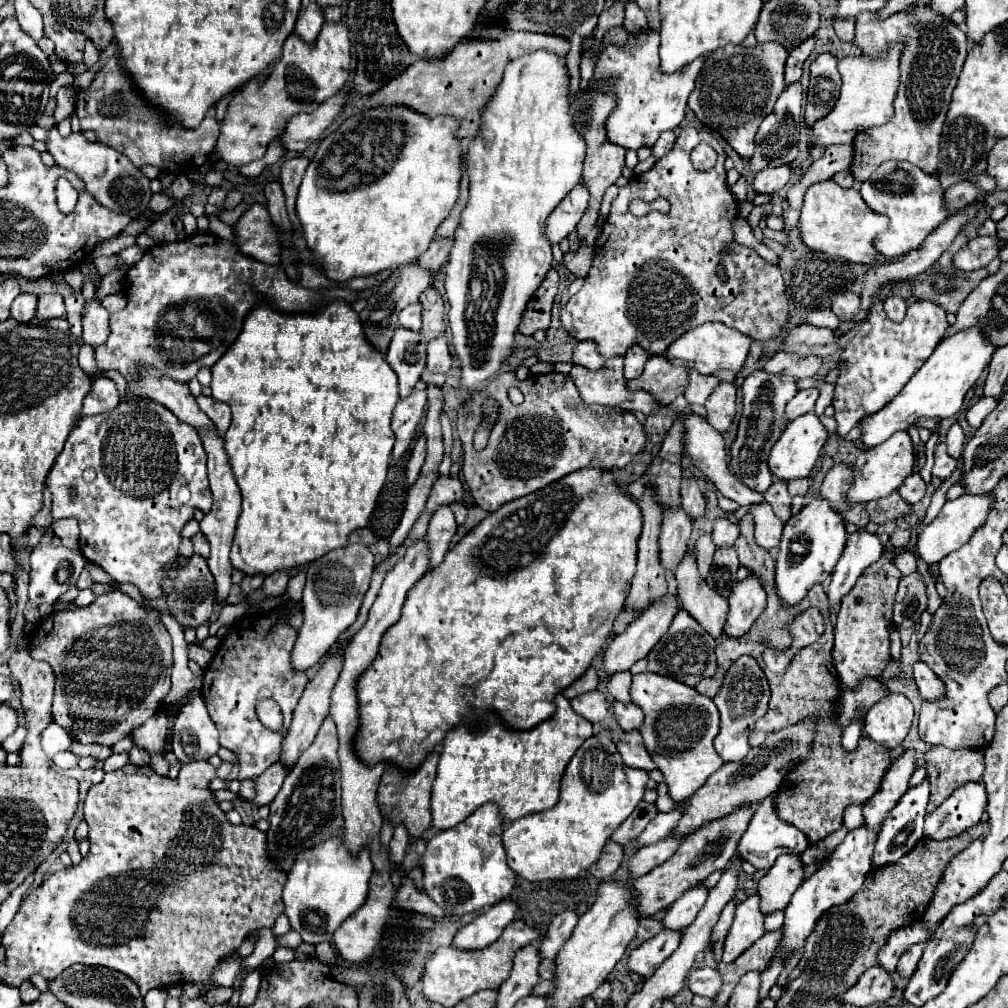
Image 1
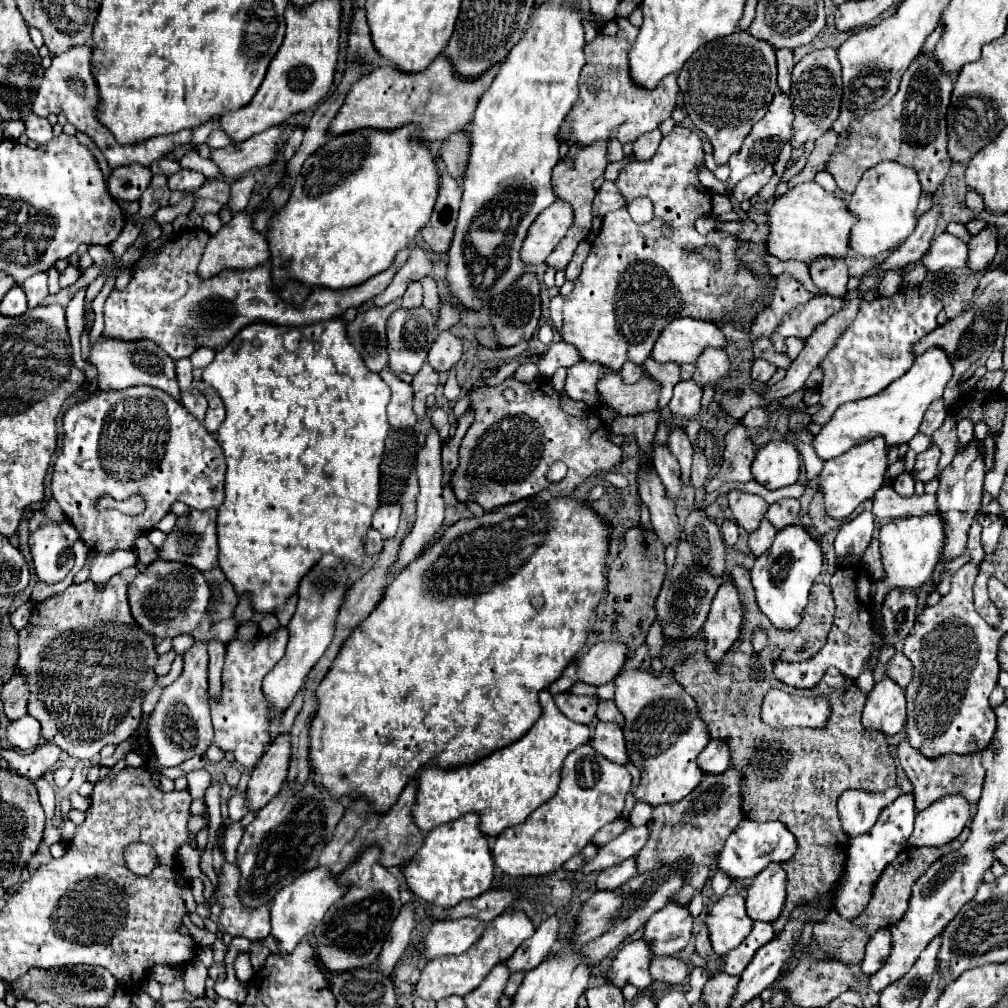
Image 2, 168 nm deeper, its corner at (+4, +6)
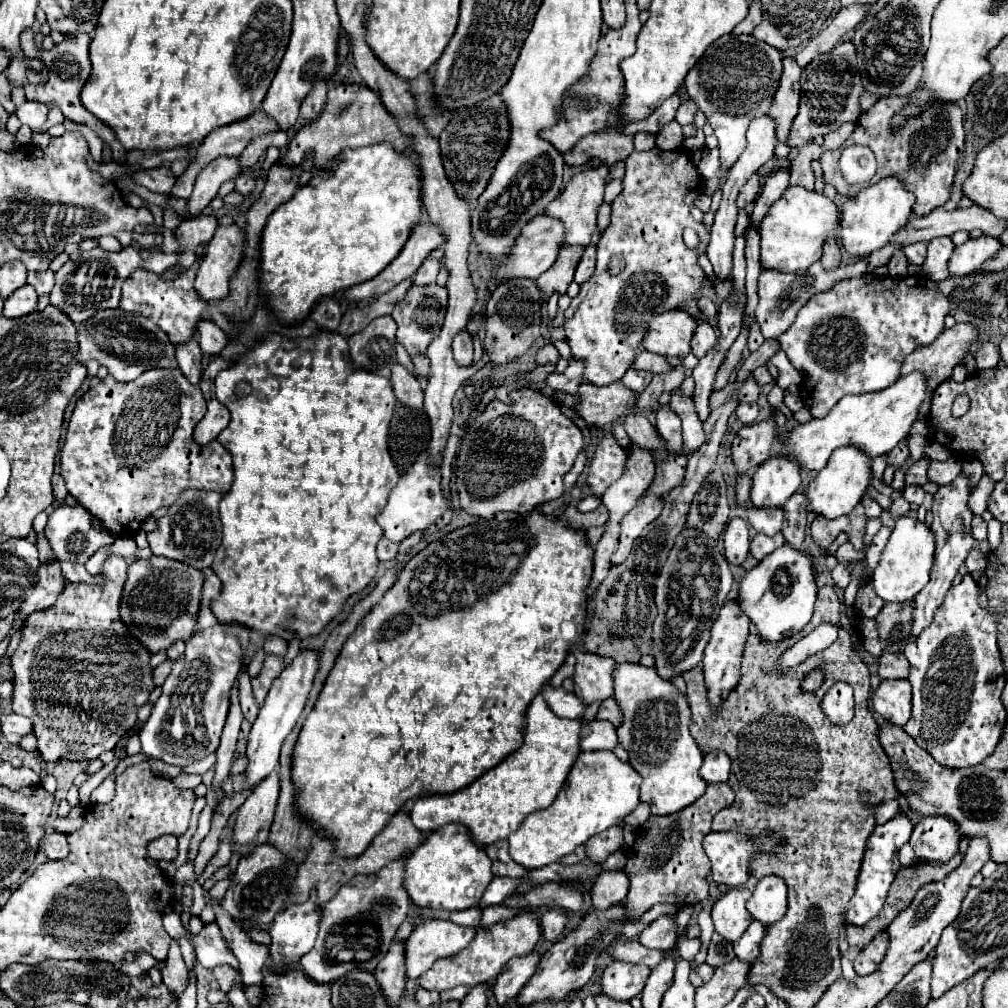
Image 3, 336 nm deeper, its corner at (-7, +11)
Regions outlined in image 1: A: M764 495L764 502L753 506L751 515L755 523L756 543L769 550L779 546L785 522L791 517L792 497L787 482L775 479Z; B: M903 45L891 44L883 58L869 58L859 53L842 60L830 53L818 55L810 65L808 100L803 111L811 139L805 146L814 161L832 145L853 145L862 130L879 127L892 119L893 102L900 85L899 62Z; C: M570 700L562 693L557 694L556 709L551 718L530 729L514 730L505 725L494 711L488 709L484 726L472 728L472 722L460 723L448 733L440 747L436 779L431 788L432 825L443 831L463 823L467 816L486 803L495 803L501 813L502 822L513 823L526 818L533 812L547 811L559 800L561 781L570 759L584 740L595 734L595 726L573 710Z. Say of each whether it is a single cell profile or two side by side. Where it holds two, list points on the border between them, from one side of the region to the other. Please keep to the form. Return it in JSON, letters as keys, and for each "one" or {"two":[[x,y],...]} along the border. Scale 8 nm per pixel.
{"A":{"two":[[765,500],[773,513],[784,523]]},"B":{"two":[[839,61],[836,65],[840,77],[840,89],[837,99],[831,109],[810,128]]},"C":"one"}

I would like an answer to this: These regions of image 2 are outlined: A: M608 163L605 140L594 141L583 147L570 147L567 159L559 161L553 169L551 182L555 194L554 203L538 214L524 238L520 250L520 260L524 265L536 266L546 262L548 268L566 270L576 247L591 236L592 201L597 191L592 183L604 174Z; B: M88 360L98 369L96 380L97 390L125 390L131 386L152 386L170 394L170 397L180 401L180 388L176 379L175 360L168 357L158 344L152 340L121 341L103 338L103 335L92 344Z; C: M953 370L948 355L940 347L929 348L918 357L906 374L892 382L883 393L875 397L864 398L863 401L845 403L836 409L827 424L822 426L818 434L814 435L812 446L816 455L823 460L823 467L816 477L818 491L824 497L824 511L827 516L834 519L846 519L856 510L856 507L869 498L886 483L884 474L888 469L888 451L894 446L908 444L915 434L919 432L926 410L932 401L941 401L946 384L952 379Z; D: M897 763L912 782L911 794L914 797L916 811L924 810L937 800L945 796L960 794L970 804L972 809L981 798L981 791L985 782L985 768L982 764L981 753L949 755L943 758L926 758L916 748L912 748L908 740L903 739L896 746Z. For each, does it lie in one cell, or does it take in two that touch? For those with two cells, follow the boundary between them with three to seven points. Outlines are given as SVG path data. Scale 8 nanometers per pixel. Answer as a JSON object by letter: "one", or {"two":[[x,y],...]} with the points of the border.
{"A":{"two":[[555,201],[565,201],[571,207],[572,221],[563,237],[545,259],[546,261]]},"B":"one","C":{"two":[[887,451],[883,439],[877,436],[853,445],[843,453],[823,461]]},"D":"one"}

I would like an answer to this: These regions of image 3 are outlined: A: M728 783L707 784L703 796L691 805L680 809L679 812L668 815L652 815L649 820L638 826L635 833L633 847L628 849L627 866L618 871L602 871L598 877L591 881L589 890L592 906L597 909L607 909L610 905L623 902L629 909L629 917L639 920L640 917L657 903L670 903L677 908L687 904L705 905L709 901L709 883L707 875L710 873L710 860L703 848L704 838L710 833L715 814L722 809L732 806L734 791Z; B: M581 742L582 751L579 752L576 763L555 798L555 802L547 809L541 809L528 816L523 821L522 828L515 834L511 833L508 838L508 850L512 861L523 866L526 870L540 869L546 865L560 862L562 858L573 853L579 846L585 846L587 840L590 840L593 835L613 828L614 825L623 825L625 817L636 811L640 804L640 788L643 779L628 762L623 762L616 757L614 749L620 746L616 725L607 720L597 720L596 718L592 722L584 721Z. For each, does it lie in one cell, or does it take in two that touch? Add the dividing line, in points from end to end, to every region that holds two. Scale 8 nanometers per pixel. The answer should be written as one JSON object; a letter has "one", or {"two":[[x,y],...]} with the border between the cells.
{"A":{"two":[[623,870],[626,872],[629,880],[627,893],[623,901]]},"B":{"two":[[582,750],[604,749],[613,751]]}}

